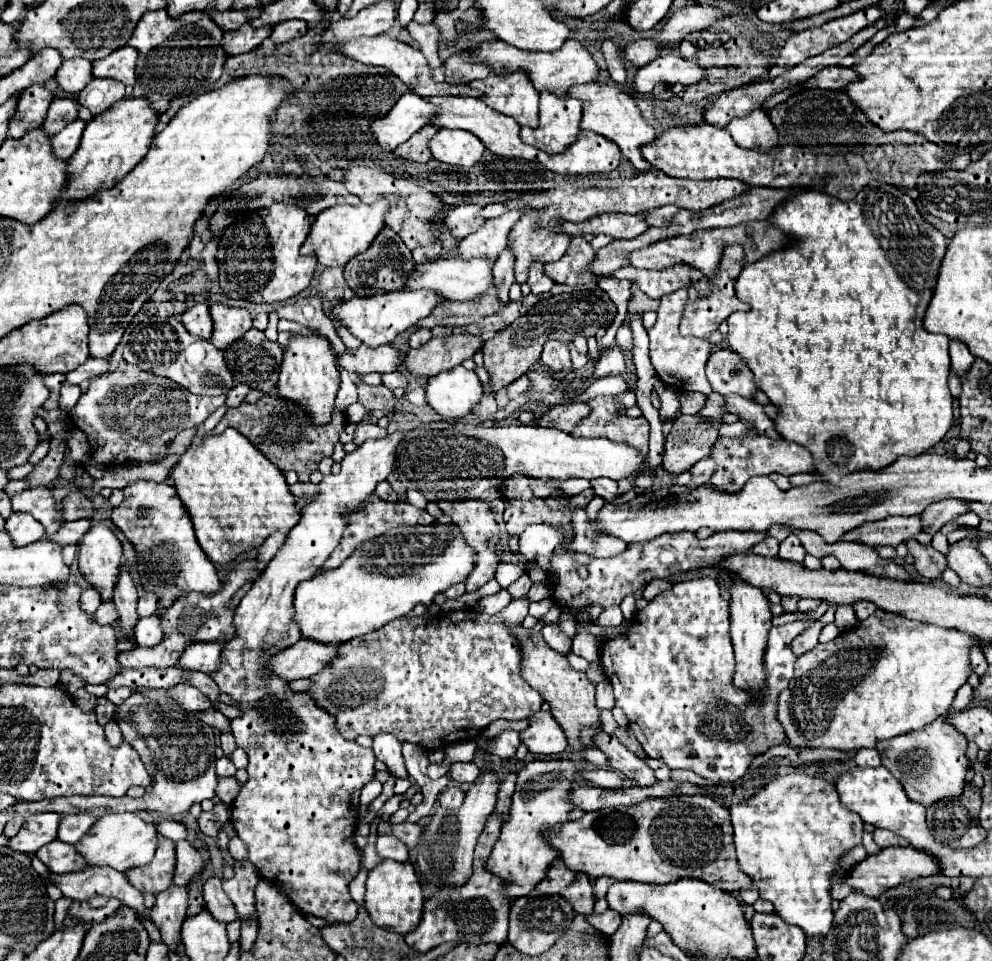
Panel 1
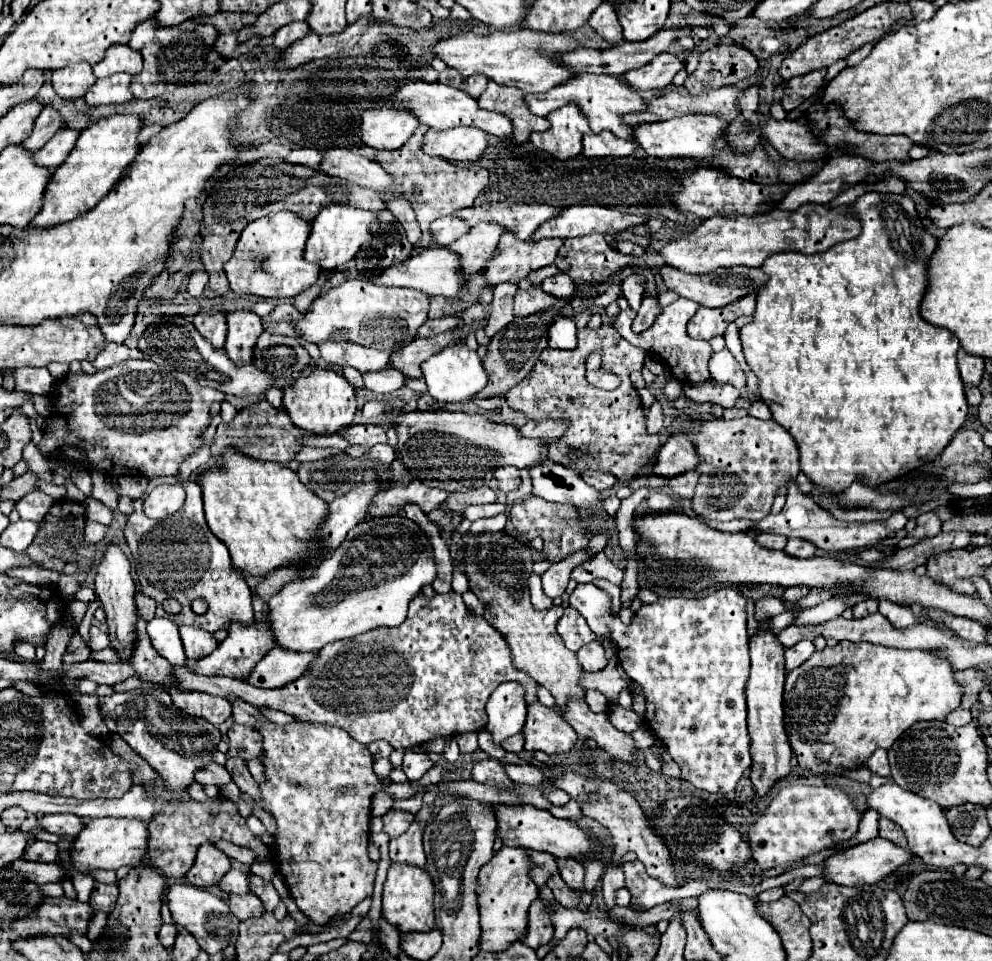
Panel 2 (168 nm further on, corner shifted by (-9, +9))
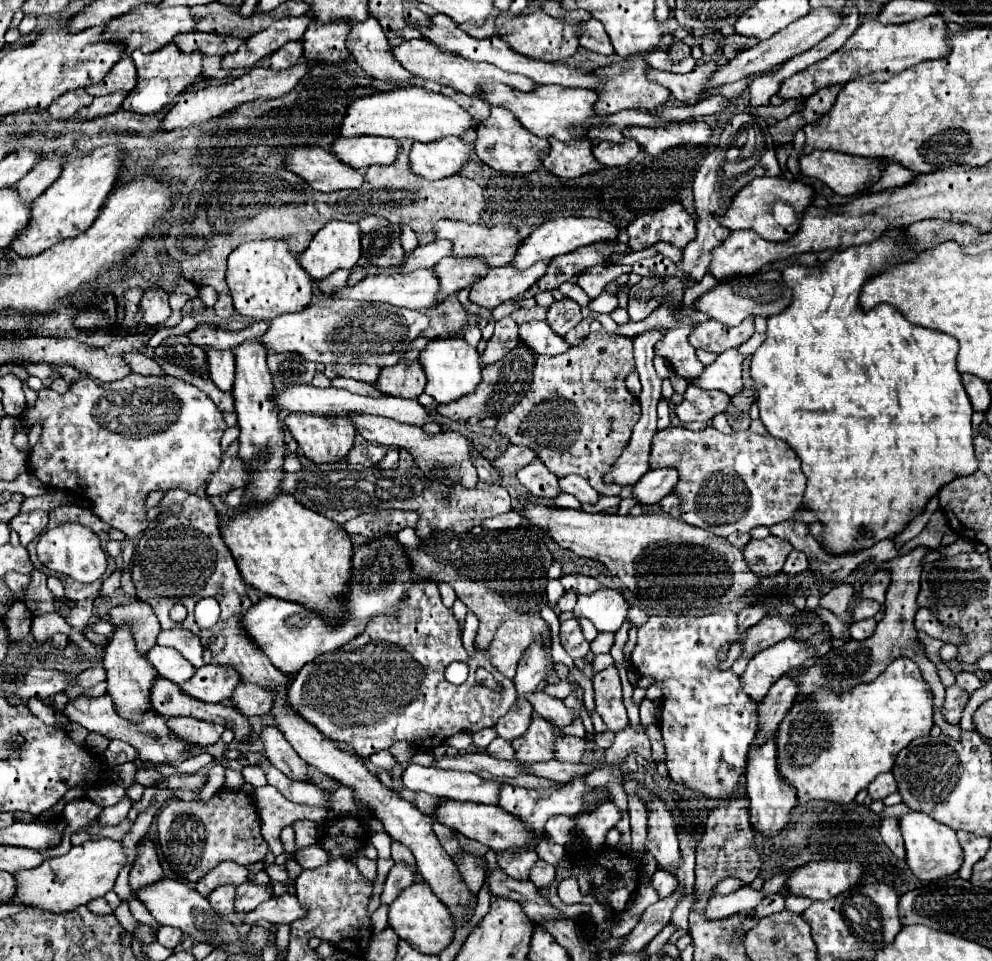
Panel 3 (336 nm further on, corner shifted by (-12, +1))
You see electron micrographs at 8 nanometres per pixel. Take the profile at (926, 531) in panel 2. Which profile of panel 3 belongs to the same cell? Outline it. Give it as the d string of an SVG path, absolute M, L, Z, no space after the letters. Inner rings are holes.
M916 546L914 550L906 552L904 556L898 556L894 558L894 562L888 564L888 570L892 574L892 582L886 590L886 616L878 622L876 626L876 632L862 640L862 642L846 642L846 644L840 644L836 648L832 648L826 656L822 656L818 660L818 664L810 666L804 674L800 674L798 682L798 694L796 694L796 700L802 700L806 698L808 694L814 692L814 688L818 688L818 684L822 684L822 688L838 688L838 690L844 690L844 688L852 688L852 684L858 684L858 682L870 682L874 680L886 666L890 660L898 658L898 656L910 656L912 660L916 660L916 664L920 666L922 670L922 676L924 680L930 684L930 690L934 694L934 706L936 706L936 724L942 724L946 726L944 732L948 736L952 736L954 740L960 736L960 728L958 726L950 726L944 722L944 716L940 714L942 712L942 704L944 704L944 684L938 676L938 668L934 662L930 662L926 656L914 656L914 640L916 640L916 628L914 628L914 616L918 612L918 602L916 602L916 596L918 596L918 590L920 590L920 572L922 572L922 558L930 552L930 548L926 546Z

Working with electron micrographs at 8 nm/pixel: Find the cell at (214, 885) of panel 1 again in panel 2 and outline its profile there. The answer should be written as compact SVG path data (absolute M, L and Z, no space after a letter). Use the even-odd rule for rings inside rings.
M255 894L229 896L229 908L239 920L247 920L263 914L263 902Z

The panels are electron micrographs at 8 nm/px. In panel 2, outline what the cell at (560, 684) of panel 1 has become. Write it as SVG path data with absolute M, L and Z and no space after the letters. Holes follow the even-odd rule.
M507 522L507 526L499 532L485 532L479 536L463 534L463 554L457 554L457 544L449 534L443 534L443 540L451 550L451 558L459 558L469 582L469 590L475 592L475 596L489 610L491 626L505 636L515 668L521 668L521 672L527 672L535 682L545 686L553 694L559 708L565 708L567 698L583 698L585 690L579 686L583 668L577 662L577 654L565 648L555 630L563 608L551 606L549 610L539 612L529 602L527 578L533 574L535 562L531 544L523 540L519 532L515 532L511 522Z

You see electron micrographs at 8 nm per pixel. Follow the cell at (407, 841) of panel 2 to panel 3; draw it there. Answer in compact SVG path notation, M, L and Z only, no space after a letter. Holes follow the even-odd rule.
M396 862L386 878L384 892L382 892L382 904L392 904L394 898L398 896L398 892L402 892L402 888L406 888L414 882L416 882L416 868L410 864Z

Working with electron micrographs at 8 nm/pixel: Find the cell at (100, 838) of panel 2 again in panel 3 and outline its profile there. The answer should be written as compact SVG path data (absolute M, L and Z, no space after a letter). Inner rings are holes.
M110 838L88 840L80 846L72 846L72 850L66 856L46 858L38 868L16 872L18 896L14 896L12 902L22 902L26 906L46 908L54 912L70 912L112 890L116 876L124 864L126 854L122 840L110 840Z

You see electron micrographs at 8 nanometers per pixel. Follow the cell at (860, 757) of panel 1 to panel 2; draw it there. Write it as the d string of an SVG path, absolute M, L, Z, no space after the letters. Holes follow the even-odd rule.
M875 750L873 756L867 760L867 768L877 774L877 776L887 776L890 775L890 764L887 762L887 752L885 750Z

